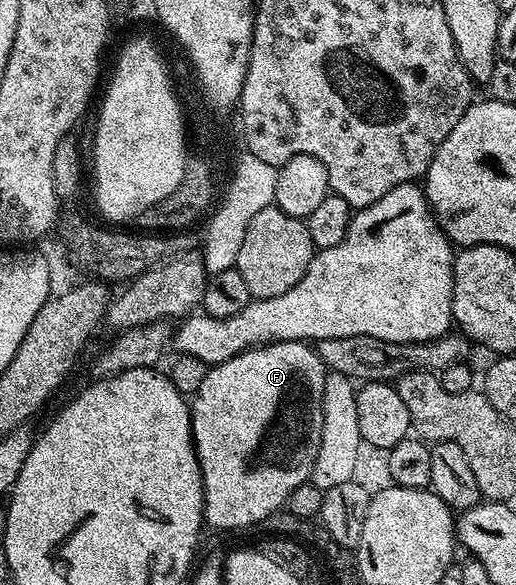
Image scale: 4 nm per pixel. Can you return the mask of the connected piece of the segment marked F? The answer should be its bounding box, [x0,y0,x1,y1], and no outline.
[189,340,327,532]

